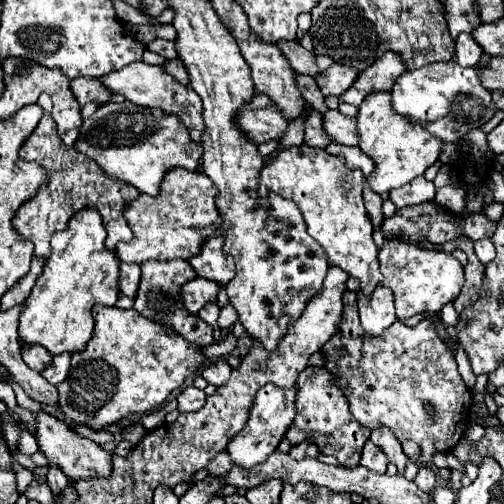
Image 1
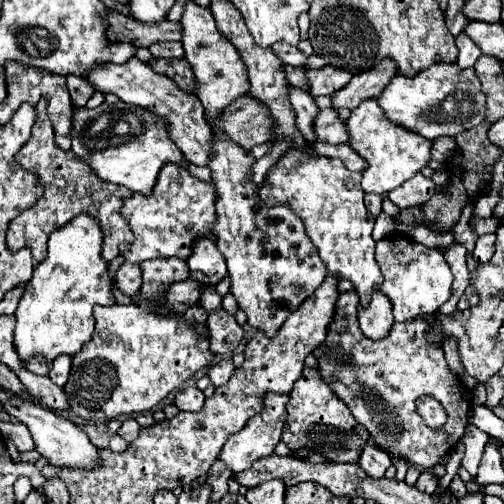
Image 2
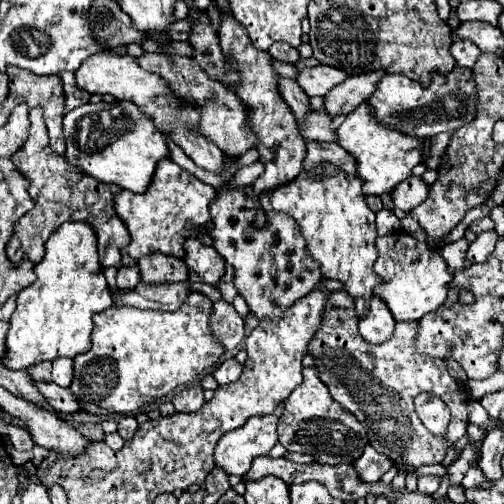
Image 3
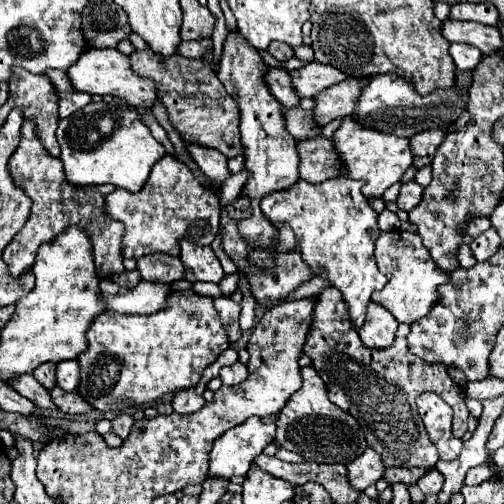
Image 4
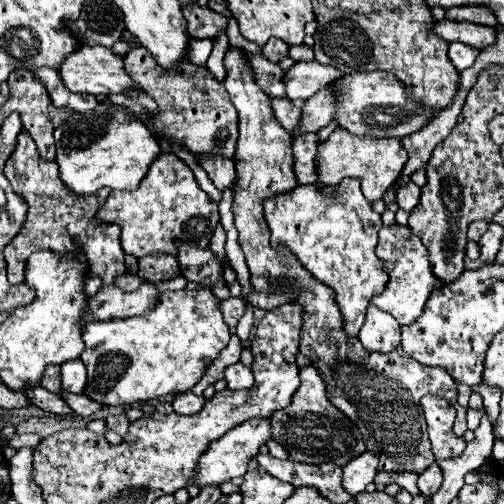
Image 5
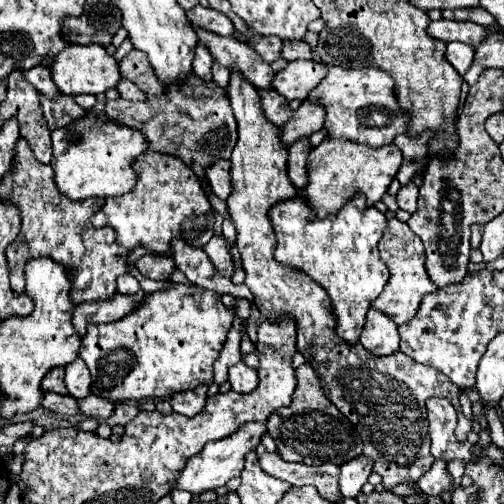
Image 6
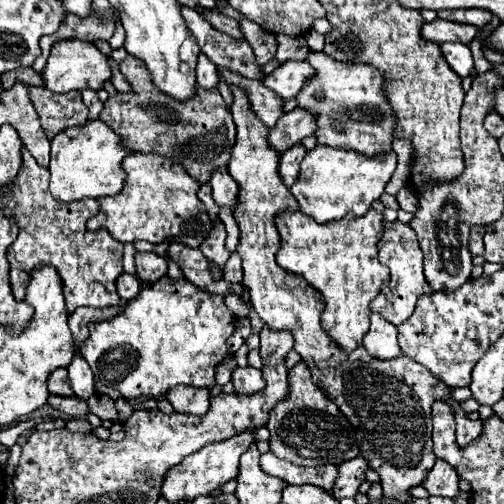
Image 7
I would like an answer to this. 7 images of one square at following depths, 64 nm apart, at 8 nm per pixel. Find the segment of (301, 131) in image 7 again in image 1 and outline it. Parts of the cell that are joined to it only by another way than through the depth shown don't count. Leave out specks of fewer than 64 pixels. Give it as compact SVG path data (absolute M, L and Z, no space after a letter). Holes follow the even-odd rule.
M386 52L382 58L378 58L370 68L366 68L360 78L354 82L354 86L340 96L340 102L348 102L354 106L360 106L362 100L380 90L390 90L392 84L406 72L404 60L400 60L398 54Z

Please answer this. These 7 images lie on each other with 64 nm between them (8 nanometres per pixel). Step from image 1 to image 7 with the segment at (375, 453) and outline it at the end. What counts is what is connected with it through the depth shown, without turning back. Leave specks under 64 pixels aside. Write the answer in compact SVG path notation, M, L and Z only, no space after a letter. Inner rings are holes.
M362 456L340 464L338 480L336 480L334 490L332 490L334 498L336 500L354 498L358 494L358 486L366 480L366 470L368 470L368 460L364 460Z

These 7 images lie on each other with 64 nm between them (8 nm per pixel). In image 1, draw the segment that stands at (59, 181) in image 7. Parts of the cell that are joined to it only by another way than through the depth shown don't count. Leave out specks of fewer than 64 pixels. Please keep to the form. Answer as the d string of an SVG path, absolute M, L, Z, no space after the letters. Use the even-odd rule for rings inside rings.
M110 102L98 108L84 120L80 138L74 146L94 160L108 176L128 182L148 196L158 194L168 170L176 166L198 170L204 154L202 142L194 142L176 116L160 112L158 108L140 108L132 102Z

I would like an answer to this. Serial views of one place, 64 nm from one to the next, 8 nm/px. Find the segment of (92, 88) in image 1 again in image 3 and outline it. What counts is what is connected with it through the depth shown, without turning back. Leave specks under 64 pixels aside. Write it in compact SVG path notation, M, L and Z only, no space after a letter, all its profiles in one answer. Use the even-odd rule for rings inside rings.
M62 72L60 78L64 82L64 92L66 92L66 110L64 112L70 112L88 102L88 98L90 98L88 92L84 92L84 88L78 88L72 72Z

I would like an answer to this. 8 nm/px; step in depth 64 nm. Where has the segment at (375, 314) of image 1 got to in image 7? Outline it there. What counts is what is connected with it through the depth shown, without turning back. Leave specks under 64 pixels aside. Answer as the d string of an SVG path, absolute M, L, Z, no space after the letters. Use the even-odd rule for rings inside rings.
M376 312L370 314L370 328L362 340L362 346L374 356L382 360L390 360L400 356L400 346L398 346L398 330L394 324L378 316Z

